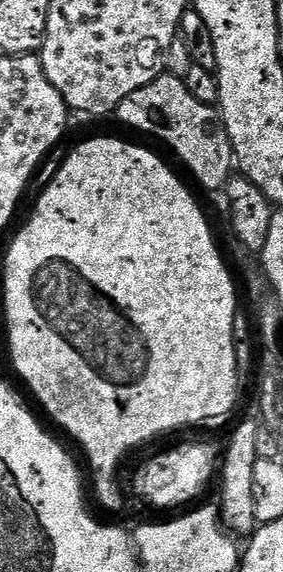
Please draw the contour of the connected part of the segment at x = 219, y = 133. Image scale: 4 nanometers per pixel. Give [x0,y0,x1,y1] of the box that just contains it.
[115,73,234,191]

